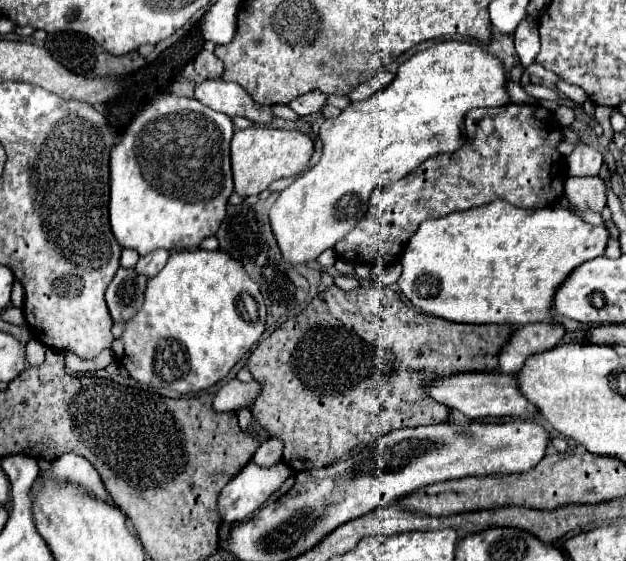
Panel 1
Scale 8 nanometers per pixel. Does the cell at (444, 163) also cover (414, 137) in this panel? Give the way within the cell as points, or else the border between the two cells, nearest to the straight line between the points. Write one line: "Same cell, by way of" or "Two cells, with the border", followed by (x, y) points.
Two cells, with the border (402, 179), (406, 174), (420, 166), (422, 162), (434, 157), (436, 154), (455, 153), (465, 142), (465, 129)

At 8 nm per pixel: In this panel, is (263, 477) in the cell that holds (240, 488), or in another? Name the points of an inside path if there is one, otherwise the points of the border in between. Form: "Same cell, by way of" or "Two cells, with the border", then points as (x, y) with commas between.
Same cell, by way of (251, 484)

